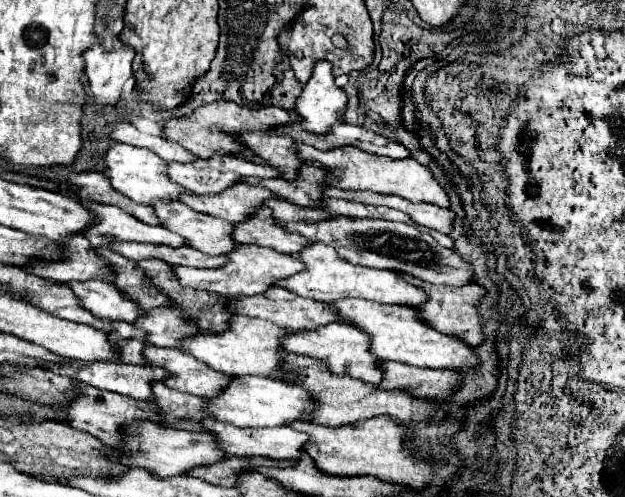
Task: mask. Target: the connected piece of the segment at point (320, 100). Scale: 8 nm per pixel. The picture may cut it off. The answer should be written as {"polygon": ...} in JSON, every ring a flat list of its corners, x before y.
{"polygon":[[317,61,315,71,305,85,295,111,303,117,313,133,325,135,333,131,333,125,343,119,347,109,347,95,335,85,331,65,327,61]]}

